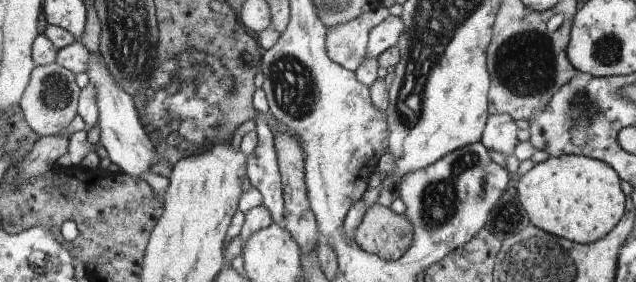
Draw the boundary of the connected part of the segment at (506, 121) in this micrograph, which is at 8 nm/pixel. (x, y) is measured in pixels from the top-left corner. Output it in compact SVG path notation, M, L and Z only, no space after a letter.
M508 114L491 115L483 133L483 144L487 150L511 156L517 146L517 124Z

